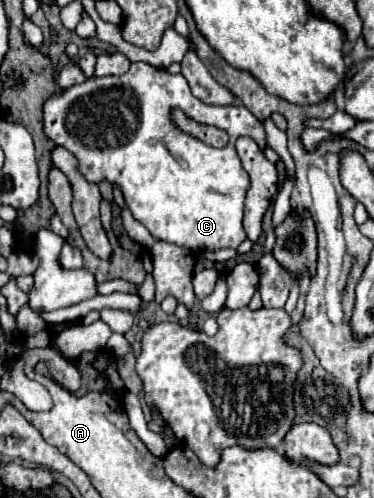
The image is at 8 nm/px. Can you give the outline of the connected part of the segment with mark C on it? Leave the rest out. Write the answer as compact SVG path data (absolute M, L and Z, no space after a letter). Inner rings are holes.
M132 63L128 73L120 77L90 77L82 85L74 85L68 91L50 97L44 105L44 131L56 145L66 147L78 157L80 171L88 181L100 183L102 179L108 179L110 183L120 185L128 209L156 239L178 247L190 247L192 251L236 249L246 239L242 213L250 179L240 163L234 143L238 137L252 137L260 149L266 149L264 125L246 107L206 105L192 95L182 75L178 83L178 77L166 69L156 69L148 63ZM178 107L196 123L228 127L230 143L224 149L214 149L180 131L172 121L172 111Z

